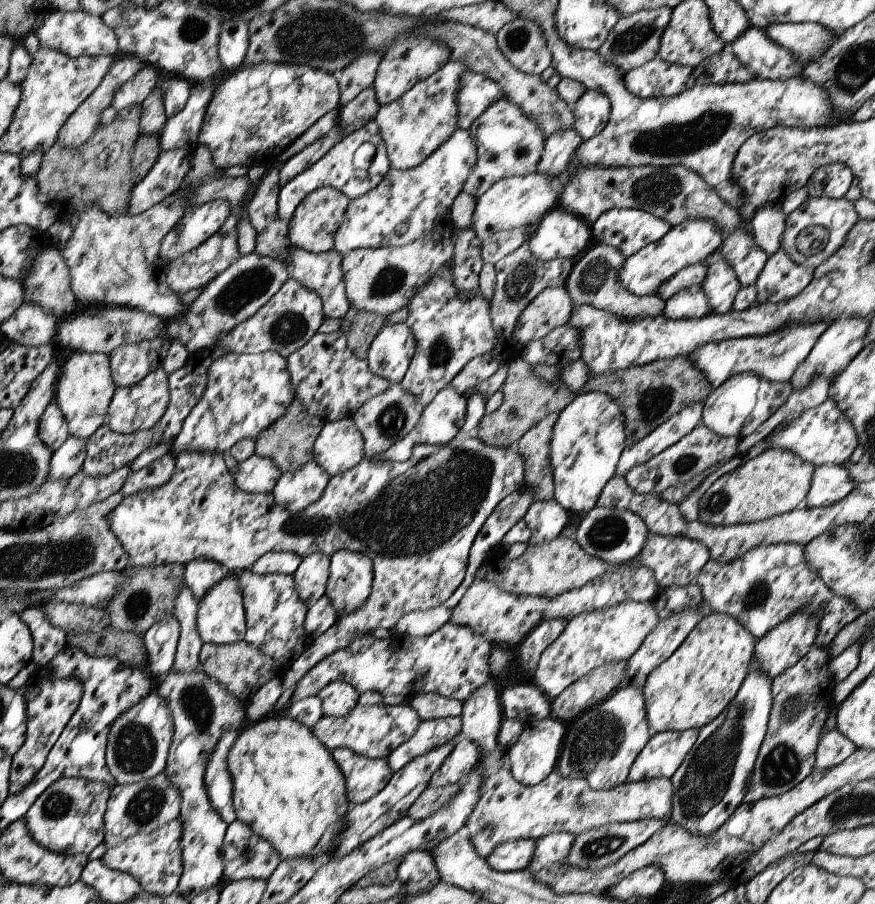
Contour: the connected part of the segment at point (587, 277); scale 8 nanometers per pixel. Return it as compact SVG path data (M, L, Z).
M597 243L594 248L590 248L574 264L568 280L565 282L565 289L568 291L572 302L575 306L582 304L590 304L597 309L604 309L610 314L616 314L620 318L626 320L638 320L638 318L654 318L654 316L662 316L665 307L665 300L662 300L658 295L653 296L636 296L629 290L626 290L620 282L618 272L624 266L625 256L618 248L612 248L607 244Z

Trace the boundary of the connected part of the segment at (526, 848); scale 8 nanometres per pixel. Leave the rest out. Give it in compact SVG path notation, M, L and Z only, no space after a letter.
M520 839L504 842L494 848L486 862L497 871L524 871L530 866L536 850L536 839Z

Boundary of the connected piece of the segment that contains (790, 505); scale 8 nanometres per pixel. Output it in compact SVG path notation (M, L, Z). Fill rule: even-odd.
M769 448L720 476L700 497L698 521L714 526L756 523L803 505L816 467L796 452Z

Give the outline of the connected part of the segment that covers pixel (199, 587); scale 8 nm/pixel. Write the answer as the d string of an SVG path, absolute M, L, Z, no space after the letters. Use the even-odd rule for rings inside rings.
M191 560L185 564L184 581L196 600L202 600L204 594L214 588L226 576L226 570L212 560Z

